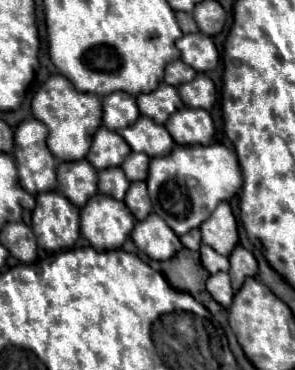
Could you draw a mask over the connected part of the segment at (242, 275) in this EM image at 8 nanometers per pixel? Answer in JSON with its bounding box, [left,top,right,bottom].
[229,246,257,290]

